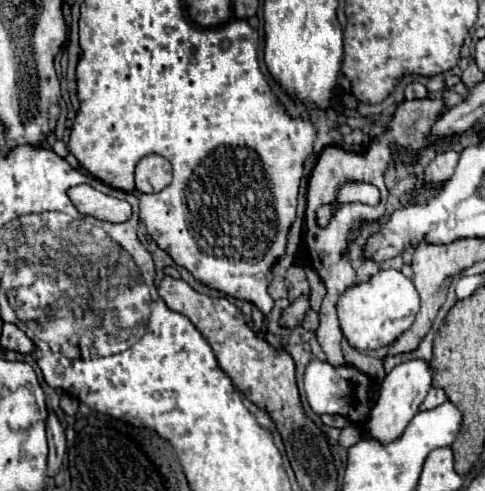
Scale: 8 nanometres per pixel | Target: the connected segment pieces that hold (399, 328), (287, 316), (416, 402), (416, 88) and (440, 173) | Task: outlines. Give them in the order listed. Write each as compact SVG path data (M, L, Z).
M395 269L377 271L367 281L345 289L345 293L341 293L337 301L337 315L343 335L349 345L359 351L379 349L383 345L395 343L395 339L413 325L417 309L419 293L415 291L411 279L407 279L401 271Z
M299 297L295 303L291 303L291 305L287 307L287 311L285 311L283 317L281 317L281 323L287 325L287 327L301 325L307 309L309 309L309 297Z
M411 359L395 365L393 371L387 373L387 377L379 385L379 399L371 411L369 421L365 423L365 433L383 443L395 441L405 431L413 415L419 411L421 401L431 389L431 381L433 381L433 367L425 359Z
M411 83L405 89L405 99L425 99L427 97L427 89L421 83Z
M447 151L447 153L439 153L431 163L429 167L425 169L425 179L423 183L425 185L441 185L445 183L455 167L457 167L457 161L459 161L459 155L455 151Z

